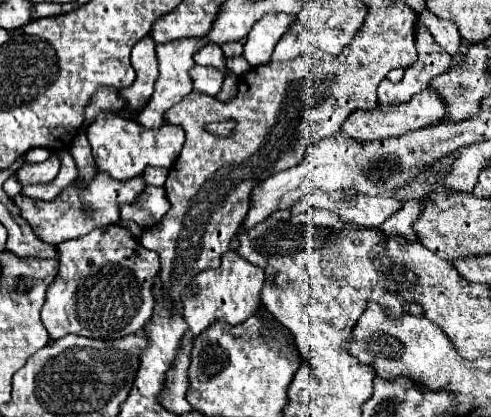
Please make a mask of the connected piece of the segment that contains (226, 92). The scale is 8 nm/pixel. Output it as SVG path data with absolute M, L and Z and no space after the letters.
M226 75L224 85L222 85L220 93L216 95L216 99L222 101L222 103L228 103L230 99L234 99L236 93L238 93L238 85L236 85L236 83L238 83L238 77L236 77L236 75Z

